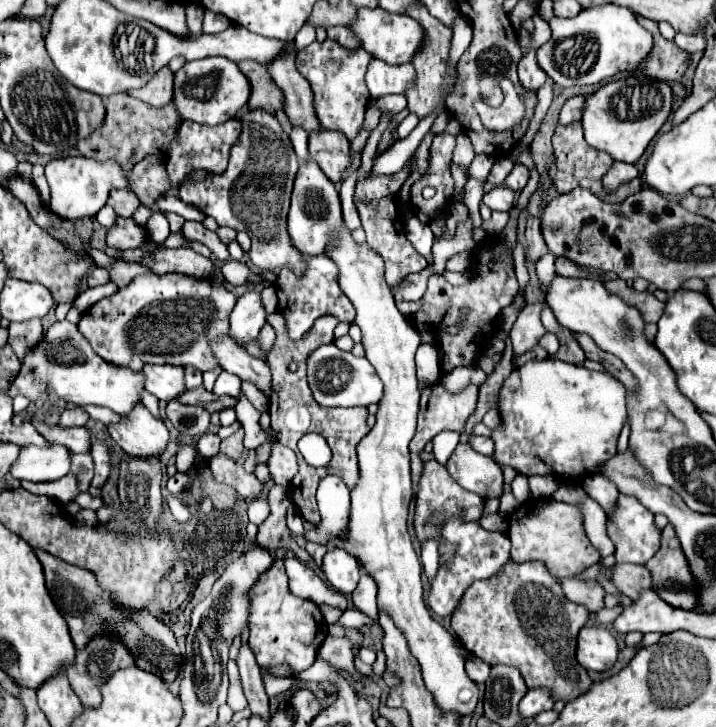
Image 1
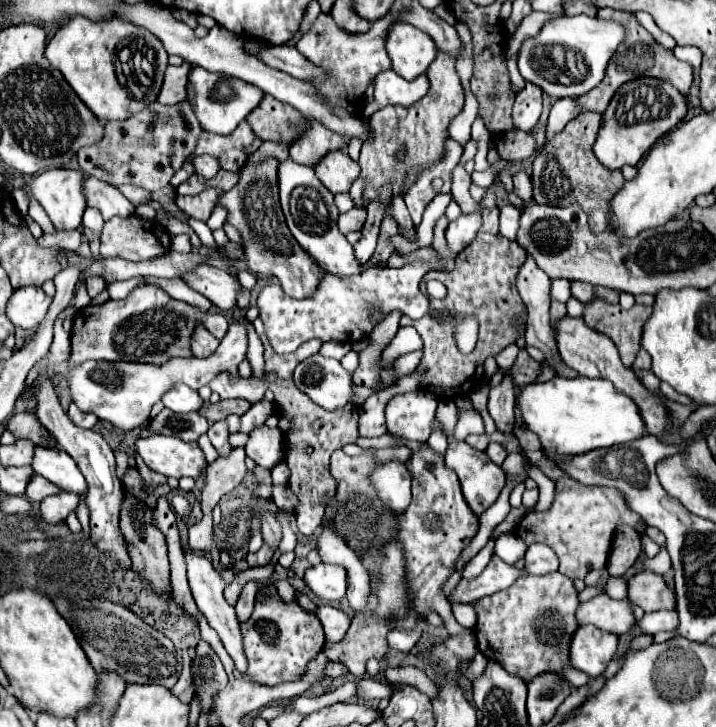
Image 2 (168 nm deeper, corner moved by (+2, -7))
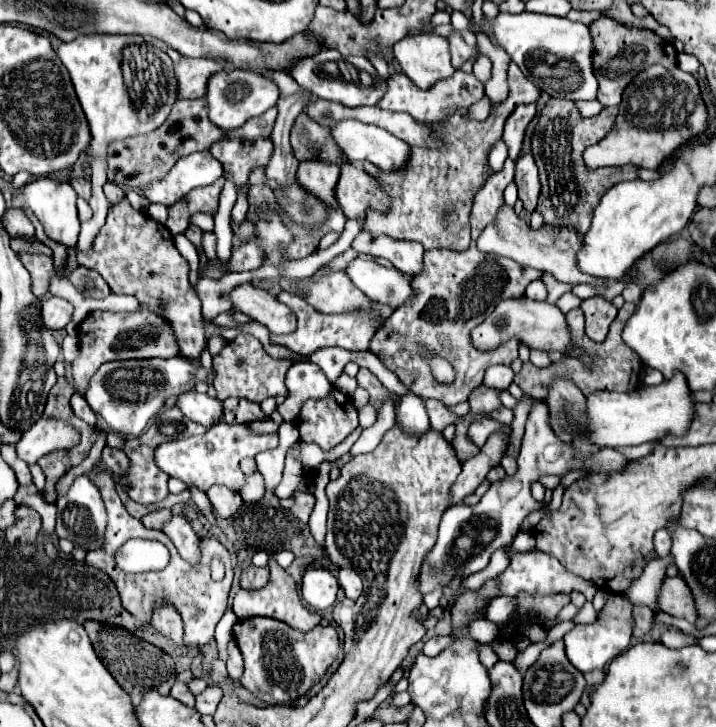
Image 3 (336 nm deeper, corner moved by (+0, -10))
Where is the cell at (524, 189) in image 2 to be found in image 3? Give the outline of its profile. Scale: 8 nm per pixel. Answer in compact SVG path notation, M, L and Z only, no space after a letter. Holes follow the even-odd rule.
M522 154L516 160L516 180L514 182L518 186L518 198L524 202L524 208L528 212L534 212L540 196L540 179L532 154Z

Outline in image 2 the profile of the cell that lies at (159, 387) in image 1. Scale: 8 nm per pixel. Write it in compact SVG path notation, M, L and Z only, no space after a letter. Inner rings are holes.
M178 383L170 391L166 391L166 395L162 395L162 403L164 403L164 407L168 407L170 411L176 411L176 413L190 413L190 411L198 411L202 407L200 395L194 389L186 387L184 383Z

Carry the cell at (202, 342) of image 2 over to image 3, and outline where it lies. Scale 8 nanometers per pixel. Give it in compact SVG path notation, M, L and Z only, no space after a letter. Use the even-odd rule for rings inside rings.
M126 198L110 206L106 224L100 234L96 234L92 250L84 254L78 252L78 264L98 270L114 294L130 294L140 306L164 316L164 320L172 324L172 332L176 332L176 342L184 356L198 358L206 348L206 322L200 300L188 282L188 262L176 250L170 230L144 212L134 210Z

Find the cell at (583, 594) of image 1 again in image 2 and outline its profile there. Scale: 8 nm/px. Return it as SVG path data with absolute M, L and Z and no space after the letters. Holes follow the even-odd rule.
M606 593L582 603L578 607L578 623L580 625L596 625L598 629L610 633L628 633L634 625L634 615L630 611L630 601L614 601Z

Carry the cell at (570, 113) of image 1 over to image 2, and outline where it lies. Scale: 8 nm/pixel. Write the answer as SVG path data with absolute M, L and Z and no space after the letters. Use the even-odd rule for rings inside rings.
M602 9L602 11L598 11L598 17L600 19L612 19L612 21L618 21L620 25L624 25L624 29L626 29L626 41L620 45L618 53L610 61L610 65L606 69L604 81L598 87L594 87L594 91L588 91L586 95L582 95L582 97L576 99L576 105L578 105L580 113L584 113L584 111L598 111L598 113L602 113L606 109L606 105L610 103L612 95L616 93L616 89L620 85L624 85L626 81L632 81L632 79L638 79L638 77L666 79L672 85L676 85L678 91L688 91L690 89L690 83L692 83L692 65L688 65L684 61L678 61L670 49L664 49L662 45L658 45L654 41L654 37L638 23L638 19L632 13Z

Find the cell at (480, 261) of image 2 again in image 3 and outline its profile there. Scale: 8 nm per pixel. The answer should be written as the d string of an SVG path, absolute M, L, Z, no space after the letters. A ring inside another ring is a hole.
M506 158L506 164L502 172L492 174L484 188L474 198L472 208L472 244L466 252L454 252L454 250L428 250L424 254L424 274L414 276L414 286L418 290L416 304L408 304L398 308L392 318L384 324L384 330L376 332L370 350L378 354L386 368L390 368L398 378L416 394L424 398L436 398L446 406L466 402L470 392L482 384L484 372L492 364L506 364L510 366L512 360L518 358L518 340L514 340L514 346L502 346L494 352L476 352L470 342L470 330L486 320L486 316L496 308L498 302L504 298L522 298L526 286L540 278L540 270L532 270L528 266L520 266L518 262L484 254L478 250L476 240L480 232L494 220L498 208L504 204L502 192L504 188L514 180L514 160ZM412 344L422 344L428 350L434 350L436 354L452 360L456 368L456 380L454 384L440 384L430 374L430 368L422 358L412 352ZM404 366L408 370L416 370L418 374L404 374Z

